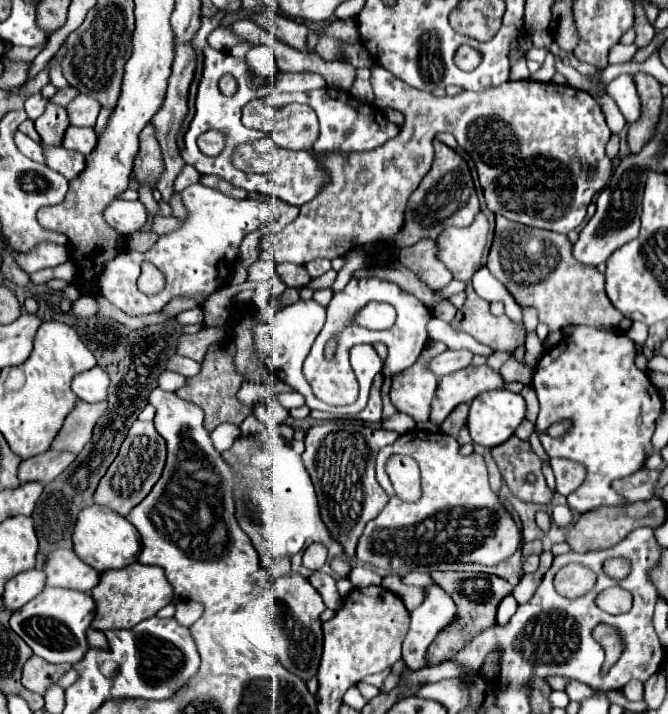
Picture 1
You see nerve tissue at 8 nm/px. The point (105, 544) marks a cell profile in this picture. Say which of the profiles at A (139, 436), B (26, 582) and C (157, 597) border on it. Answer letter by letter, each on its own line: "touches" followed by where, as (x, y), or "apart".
A: touches (110, 508)
B: apart
C: touches (118, 568)

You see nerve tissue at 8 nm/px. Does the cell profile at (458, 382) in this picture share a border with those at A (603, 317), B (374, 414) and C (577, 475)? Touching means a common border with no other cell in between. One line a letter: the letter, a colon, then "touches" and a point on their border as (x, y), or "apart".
A: apart
B: apart
C: apart

